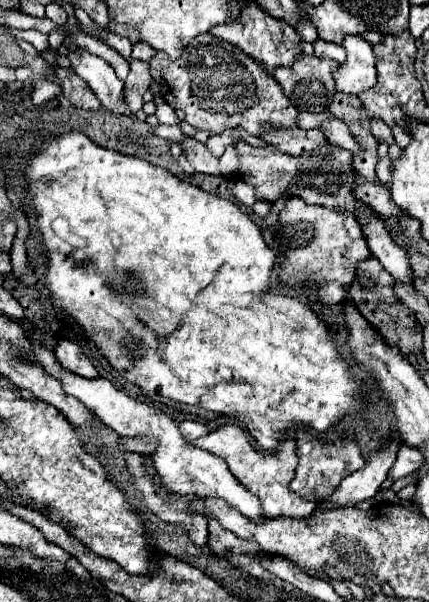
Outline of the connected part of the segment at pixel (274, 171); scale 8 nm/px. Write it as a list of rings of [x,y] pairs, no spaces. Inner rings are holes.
[[[237,140],[237,152],[241,154],[241,166],[237,168],[237,176],[255,188],[255,198],[267,204],[277,202],[283,196],[299,196],[309,204],[319,204],[325,208],[341,208],[355,214],[355,206],[359,198],[355,196],[355,170],[353,170],[353,154],[349,150],[341,150],[339,146],[325,144],[321,150],[305,156],[289,156],[279,152],[273,146],[249,146],[243,140]]]

